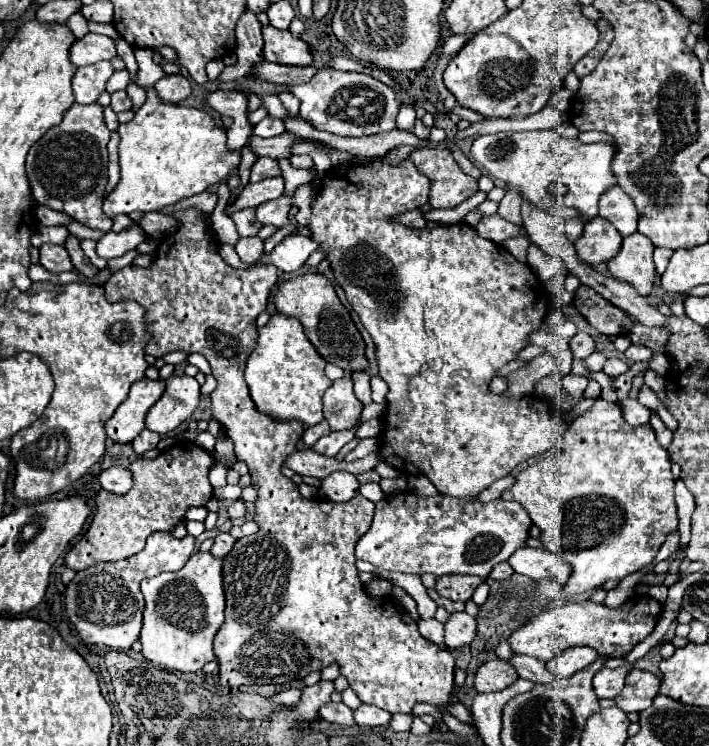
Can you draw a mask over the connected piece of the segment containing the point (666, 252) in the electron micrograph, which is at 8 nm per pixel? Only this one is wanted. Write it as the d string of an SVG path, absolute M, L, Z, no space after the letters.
M656 247L654 249L654 263L656 263L656 275L660 277L670 261L670 255L672 255L672 249L662 249L662 247Z

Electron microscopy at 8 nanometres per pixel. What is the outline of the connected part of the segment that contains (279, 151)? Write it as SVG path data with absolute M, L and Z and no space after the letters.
M284 131L282 135L276 135L270 139L250 137L250 145L258 157L268 155L272 159L288 159L288 157L292 157L292 143L296 143L296 139L300 139L300 137Z

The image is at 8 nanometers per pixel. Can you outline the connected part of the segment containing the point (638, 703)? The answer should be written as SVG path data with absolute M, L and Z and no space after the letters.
M630 669L628 677L626 677L626 685L620 691L620 695L616 695L616 705L630 713L630 711L644 711L652 705L654 697L658 695L660 689L660 679L650 673L650 671L642 671L642 669Z

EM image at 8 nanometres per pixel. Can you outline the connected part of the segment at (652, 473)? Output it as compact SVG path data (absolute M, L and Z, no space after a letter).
M598 399L592 409L582 413L568 427L564 435L564 449L558 455L546 457L520 471L516 483L502 493L502 499L518 501L528 511L532 523L540 527L540 541L544 549L558 553L572 565L572 577L562 589L556 589L556 583L552 579L544 579L538 583L536 595L530 595L524 601L526 615L536 615L548 609L554 599L594 591L608 579L620 581L626 575L636 573L652 563L652 551L658 551L666 537L678 531L674 475L670 467L672 461L668 457L668 451L658 443L656 433L650 425L634 429L624 421L618 405L610 405L608 401Z

